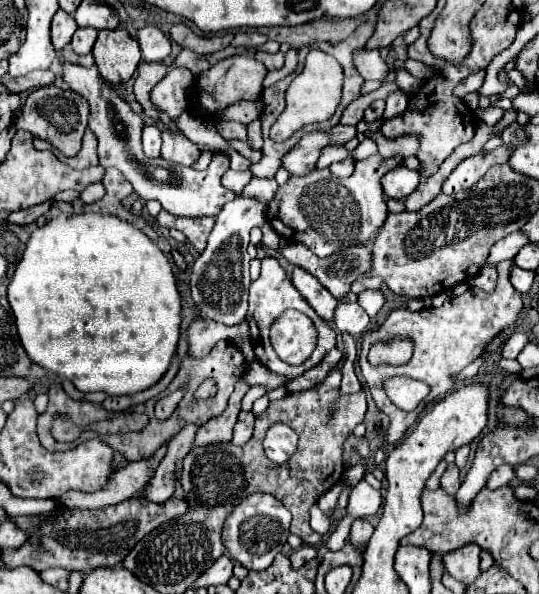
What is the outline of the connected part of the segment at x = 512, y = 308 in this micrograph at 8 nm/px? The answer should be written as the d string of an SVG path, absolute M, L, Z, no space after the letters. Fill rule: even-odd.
M503 261L497 265L497 273L499 273L499 281L497 287L491 295L478 293L477 290L469 288L460 296L449 297L443 307L439 309L423 309L423 311L409 311L409 309L395 309L391 311L391 315L385 319L385 323L373 331L367 331L361 343L361 353L359 353L359 367L361 373L369 385L371 397L375 401L375 405L391 419L387 435L385 435L385 443L397 445L401 441L401 437L405 435L405 431L415 423L417 415L421 409L415 411L401 411L385 393L383 381L387 377L393 375L403 375L403 377L411 377L411 379L419 379L425 381L431 387L429 397L425 399L425 403L447 395L447 391L451 391L453 381L451 375L459 373L461 369L465 369L469 363L473 363L489 345L491 341L505 331L507 327L511 327L523 309L523 299L519 299L519 293L513 289L513 285L509 283L509 271L511 271L511 261ZM391 335L409 335L413 337L413 357L409 363L399 365L399 367L391 367L391 365L381 365L381 367L371 367L367 363L367 351L369 345L373 345L373 341L381 339L381 337L391 337Z

